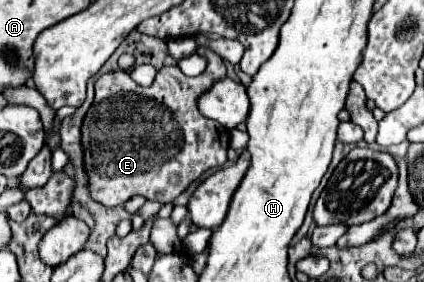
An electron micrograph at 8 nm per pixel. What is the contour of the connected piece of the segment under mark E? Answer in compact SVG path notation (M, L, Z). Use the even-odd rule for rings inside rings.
M199 47L200 55L208 59L208 67L198 77L186 77L176 65L158 69L158 75L150 87L142 87L132 81L128 71L112 71L96 81L96 99L84 119L82 125L82 145L84 145L84 163L90 177L92 197L106 205L116 207L132 199L134 195L142 195L150 201L170 203L174 201L192 181L196 181L202 173L214 167L222 167L226 163L226 149L230 141L230 131L204 117L198 109L198 99L212 87L218 79L226 77L226 67L218 53L212 49Z

